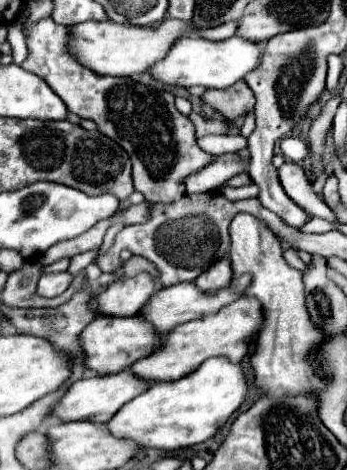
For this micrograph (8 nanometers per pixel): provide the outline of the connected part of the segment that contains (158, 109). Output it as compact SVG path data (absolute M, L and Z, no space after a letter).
M52 17L40 19L28 33L28 57L22 63L22 67L38 77L42 77L52 91L66 103L68 111L76 113L82 119L90 119L98 125L98 131L108 135L112 141L116 141L132 159L132 181L136 191L140 191L146 201L150 203L172 203L184 195L184 181L188 175L204 167L212 155L204 153L196 145L194 127L192 121L184 115L180 115L174 107L174 95L168 91L152 91L146 85L140 85L132 81L130 77L100 77L80 65L76 59L72 59L66 51L66 27L52 21Z

